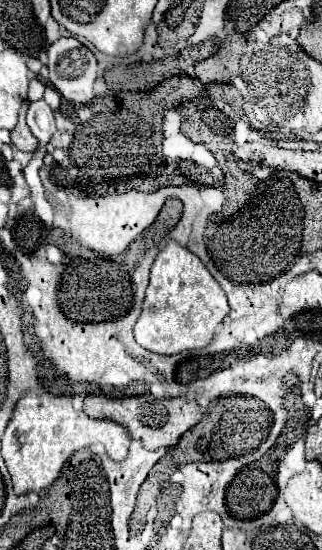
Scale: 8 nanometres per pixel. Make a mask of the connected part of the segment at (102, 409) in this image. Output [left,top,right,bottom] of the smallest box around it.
[83,395,197,449]

